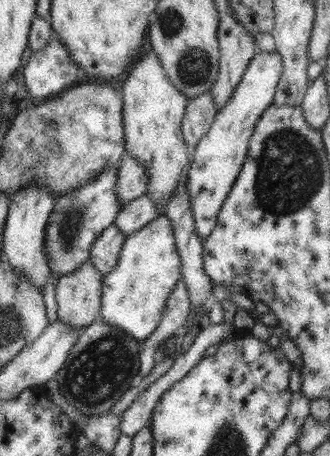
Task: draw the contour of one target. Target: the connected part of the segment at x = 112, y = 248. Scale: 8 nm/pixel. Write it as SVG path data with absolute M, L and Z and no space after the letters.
M114 223L106 227L96 237L95 243L91 246L89 259L94 268L103 276L107 275L117 265L125 238Z

